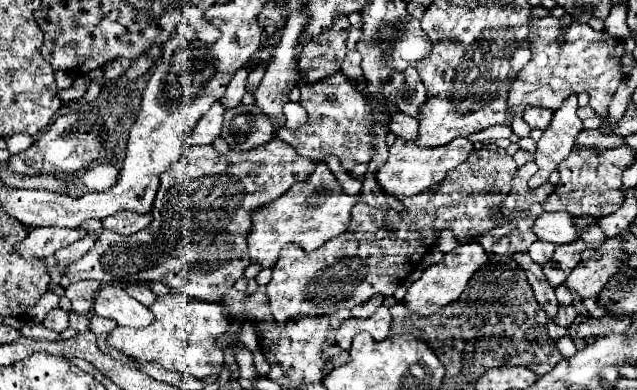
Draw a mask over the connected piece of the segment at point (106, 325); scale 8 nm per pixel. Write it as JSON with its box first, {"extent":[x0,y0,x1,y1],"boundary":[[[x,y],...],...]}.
{"extent":[89,315,117,351],"boundary":[[[93,315],[91,317],[91,323],[89,323],[89,329],[97,335],[97,343],[101,347],[101,351],[105,351],[105,335],[109,335],[109,331],[113,331],[117,323],[113,323],[111,319],[105,319],[105,317],[99,317],[99,315]]]}

